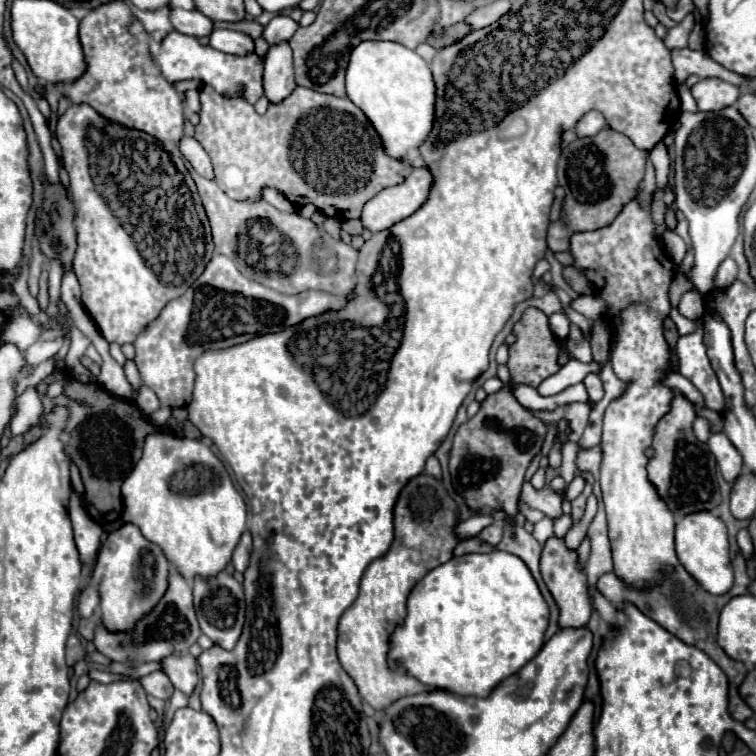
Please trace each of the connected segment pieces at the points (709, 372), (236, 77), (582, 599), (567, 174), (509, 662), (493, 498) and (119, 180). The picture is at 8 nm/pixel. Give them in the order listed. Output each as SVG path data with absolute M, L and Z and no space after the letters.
M698 323L698 329L694 333L688 333L678 339L676 353L680 359L678 373L682 373L704 397L704 407L724 413L726 411L726 397L722 393L722 387L718 383L716 371L712 369L708 355L706 355L706 343L704 343L704 325Z
M170 31L162 43L158 55L152 55L152 59L160 65L162 75L166 81L176 83L184 79L194 79L204 85L212 85L216 93L228 99L246 99L248 103L256 103L262 95L262 71L264 71L264 57L258 55L256 51L250 51L246 55L228 55L222 51L212 49L210 45L200 45L196 37L182 35L178 31Z
M556 537L548 539L548 543L542 551L542 559L540 559L540 573L542 573L542 579L548 587L548 591L552 593L558 609L560 609L558 627L560 629L586 627L590 613L592 613L592 605L590 605L586 575L576 569L576 551L568 551L564 547L564 539L556 539Z
M602 129L594 137L582 137L570 143L558 161L558 183L566 189L566 201L570 207L564 207L562 211L566 219L550 223L548 247L552 251L568 251L570 235L574 231L608 225L608 221L620 213L622 205L636 195L644 179L644 167L644 151L640 151L626 135L612 129Z
M490 551L490 553L472 553L472 555L462 555L462 557L452 557L450 561L442 563L440 567L432 569L426 577L422 577L416 587L410 591L408 595L408 605L406 605L406 617L400 625L396 625L392 637L390 637L390 651L388 651L388 663L392 669L404 667L406 673L414 679L418 679L420 683L432 687L432 689L444 689L456 695L474 695L474 697L486 697L504 677L518 673L530 659L536 657L536 653L542 649L544 643L544 631L548 625L548 605L534 581L534 577L528 573L528 567L524 565L524 561L520 561L520 557L512 555L512 553L504 553L504 551Z
M504 385L500 391L488 395L480 411L458 427L448 467L454 491L472 513L490 509L504 511L506 519L516 519L526 469L530 461L540 455L546 431L548 425L518 403L512 385Z
M82 103L82 105L70 105L68 107L68 111L58 119L58 143L62 147L64 169L70 171L70 189L72 189L72 197L74 197L74 205L76 205L74 227L76 227L76 233L78 233L78 249L76 249L76 255L74 255L74 271L76 271L76 277L78 277L80 287L82 287L84 307L90 313L90 317L96 321L100 333L104 335L104 339L108 343L118 343L118 345L134 343L136 337L160 315L160 311L164 309L164 305L168 301L184 295L186 289L194 285L194 281L202 275L204 267L212 259L214 241L212 241L210 223L208 223L208 217L204 213L200 195L196 191L196 185L194 185L190 173L188 171L182 173L182 167L178 167L178 163L172 159L172 155L164 151L160 141L156 141L148 133L140 133L140 131L134 131L134 129L126 129L122 125L110 123L108 119L100 117L90 105Z

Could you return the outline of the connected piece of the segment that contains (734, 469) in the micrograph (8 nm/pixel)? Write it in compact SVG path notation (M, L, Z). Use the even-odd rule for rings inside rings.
M714 433L708 439L708 447L716 457L716 463L722 471L724 481L734 483L742 473L742 457L740 457L738 449L728 441L728 437L724 433Z

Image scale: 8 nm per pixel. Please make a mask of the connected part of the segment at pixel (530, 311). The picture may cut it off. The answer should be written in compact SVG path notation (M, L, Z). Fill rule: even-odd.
M528 307L524 311L522 319L514 325L514 333L516 333L516 341L510 345L510 357L508 357L508 369L510 369L512 383L538 387L546 377L558 373L558 369L560 369L560 361L558 361L560 345L558 345L556 335L552 333L552 329L548 325L546 313L542 313L536 307Z

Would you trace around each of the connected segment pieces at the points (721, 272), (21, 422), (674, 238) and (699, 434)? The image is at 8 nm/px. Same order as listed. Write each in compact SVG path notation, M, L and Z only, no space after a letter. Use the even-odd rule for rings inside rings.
M726 257L722 263L720 263L720 267L718 267L718 271L716 271L716 277L714 277L714 283L720 287L720 289L724 289L724 287L728 287L728 285L732 285L734 281L736 281L736 271L738 271L738 267L736 267L736 263L730 259L730 257Z
M26 389L18 397L16 413L12 417L12 425L10 425L12 437L26 433L32 425L38 425L40 415L42 415L42 401L38 397L38 391L36 389Z
M666 231L662 235L662 245L664 245L664 249L668 251L668 255L672 257L674 263L680 263L684 259L684 255L688 253L688 245L674 231Z
M698 417L698 419L694 421L694 435L696 435L696 439L702 441L702 443L710 437L710 425L708 425L706 419Z

